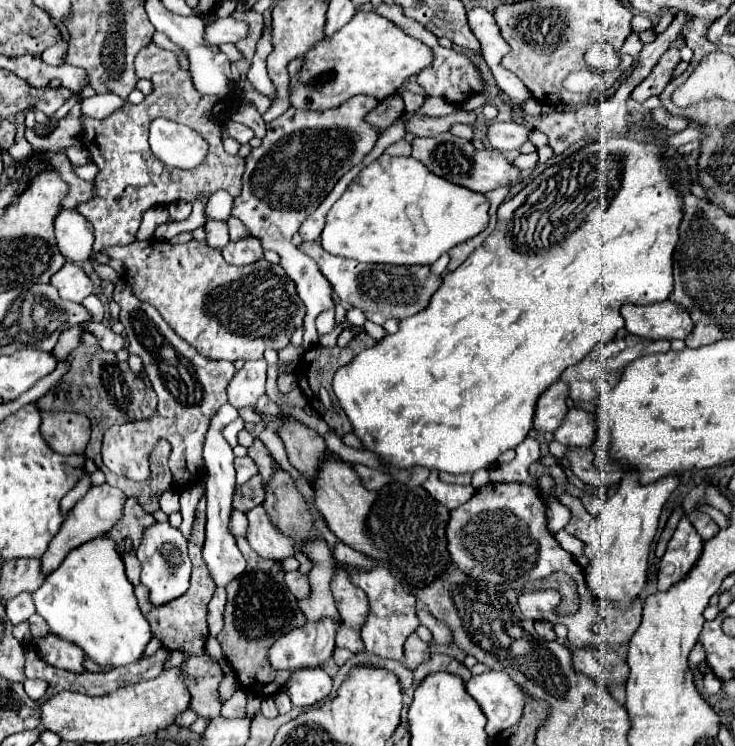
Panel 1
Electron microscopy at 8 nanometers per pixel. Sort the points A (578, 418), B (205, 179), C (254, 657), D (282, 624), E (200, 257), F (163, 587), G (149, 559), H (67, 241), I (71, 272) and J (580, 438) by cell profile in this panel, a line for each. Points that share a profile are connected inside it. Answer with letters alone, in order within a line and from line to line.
A J
B
C D
E
F G
H
I

